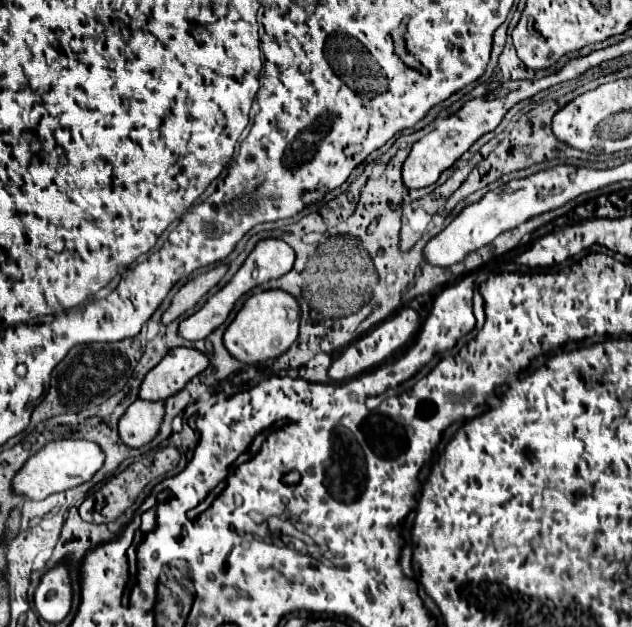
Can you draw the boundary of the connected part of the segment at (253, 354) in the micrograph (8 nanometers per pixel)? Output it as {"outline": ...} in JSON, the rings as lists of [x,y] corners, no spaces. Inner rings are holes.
{"outline":[[[264,290],[258,294],[252,294],[242,310],[236,314],[232,324],[224,332],[224,344],[228,346],[228,352],[234,358],[240,358],[242,362],[254,364],[264,362],[268,358],[282,356],[298,338],[298,326],[300,326],[300,304],[296,296],[284,292],[284,290]]]}

